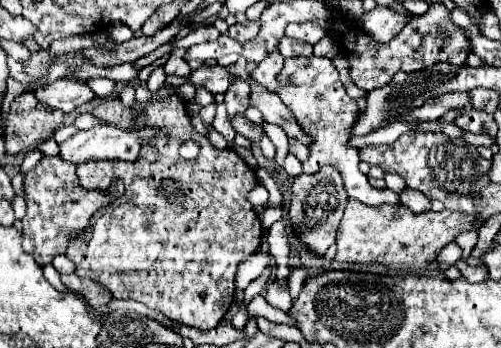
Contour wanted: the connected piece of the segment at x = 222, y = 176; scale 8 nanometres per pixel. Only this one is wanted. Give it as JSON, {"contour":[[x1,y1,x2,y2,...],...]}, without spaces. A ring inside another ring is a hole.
{"contour":[[175,93,175,95,169,95,169,97,165,97,165,99,159,99,159,101,155,101,155,103,139,103,139,101,135,101,135,103,131,105,131,109,125,109,123,103,121,103,117,97,109,97,109,99,101,101,91,113,99,119,99,123,115,123,115,127,127,125,127,127,121,127,121,129,127,129,127,131,137,131,137,129,129,129,129,123,133,123,133,121,137,119,137,115,143,113,145,127,157,129,157,135,153,137,153,141,141,145,141,153,139,153,137,161,133,161,133,163,113,161,113,159,111,159,111,161,91,161,91,163,81,163,81,165,77,165,77,177,79,177,79,181,81,181,81,187,85,187,85,189,109,189,111,183,113,183,113,179,121,179,123,185,125,185,125,191,123,191,123,195,117,197,111,205,99,209,99,211,93,215,91,225,89,225,89,231,87,231,81,239,69,241,67,257,75,263,75,267,77,267,75,273,77,273,79,277,87,277,87,279,93,279,93,281,105,285,105,287,113,293,115,299,133,299,133,301,139,301,139,303,147,305,149,309,155,309,155,311,163,313,165,317,169,317,169,319,173,319,173,321,177,321,177,323,183,323,183,325,187,325,187,327,197,327,197,329,201,329,201,331,215,329,215,327,221,323,221,319,225,317,225,313,229,311,229,307,231,307,231,303,233,303,233,299,235,299,235,281,233,281,233,277,235,277,237,265,239,265,243,259,247,259,249,255,253,255,253,253,259,249,259,243,261,243,261,221,259,221,255,209,251,207,251,203,247,201,247,193,257,185,257,175,255,175,255,171,253,171,235,151,231,151,231,149,217,151,217,149,209,143,209,139,205,139,203,135,199,135,199,133,195,131,193,125,191,125,187,101,181,99,177,93],[189,139,201,145,201,153,199,153,199,157,197,157,195,161,185,161,185,159,181,159,181,155,179,155,179,145,183,145,183,143,189,141]]}

